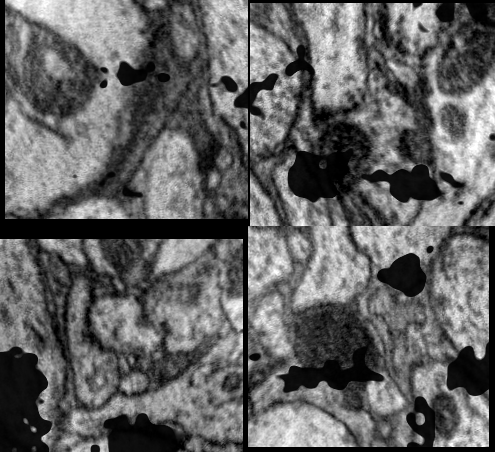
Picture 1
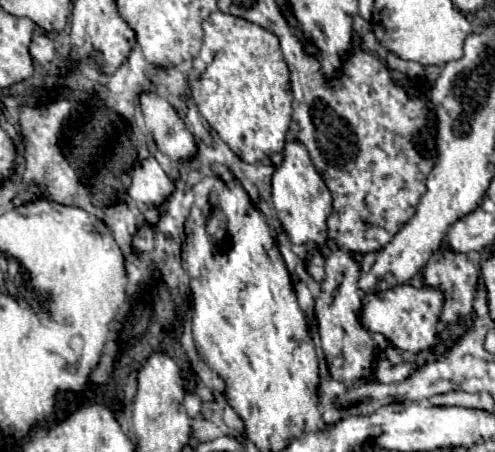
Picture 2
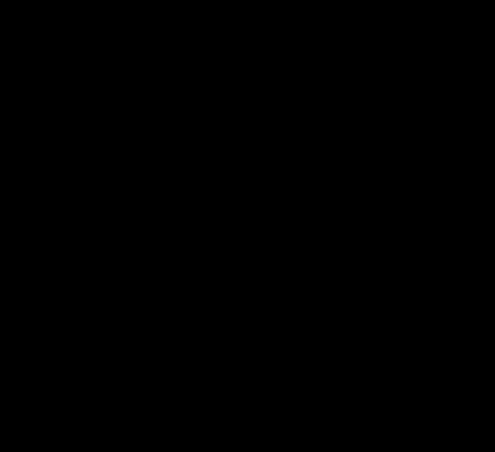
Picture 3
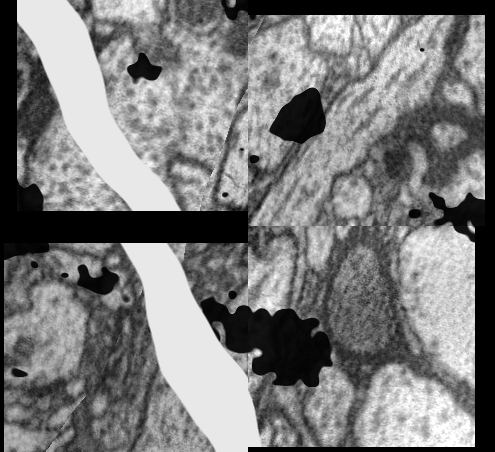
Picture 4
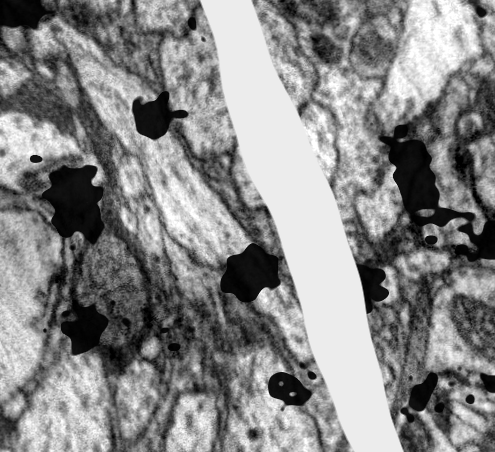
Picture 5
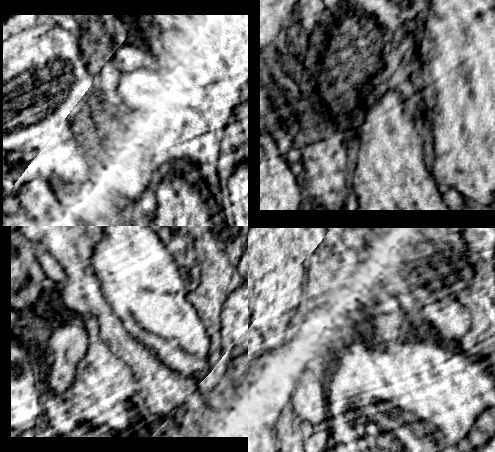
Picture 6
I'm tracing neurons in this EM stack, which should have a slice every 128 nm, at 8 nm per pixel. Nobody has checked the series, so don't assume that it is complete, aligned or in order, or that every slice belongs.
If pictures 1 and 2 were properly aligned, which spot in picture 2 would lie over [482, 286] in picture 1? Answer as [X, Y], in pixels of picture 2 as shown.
[252, 70]

